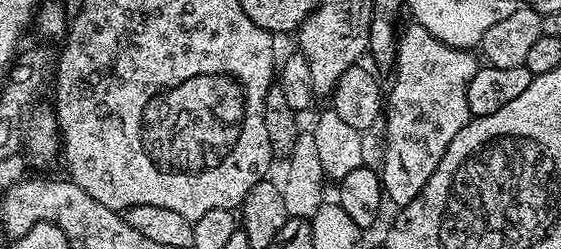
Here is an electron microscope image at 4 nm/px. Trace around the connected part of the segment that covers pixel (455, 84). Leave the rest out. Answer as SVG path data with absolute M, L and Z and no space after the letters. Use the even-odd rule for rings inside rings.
M410 25L400 32L397 40L397 61L393 75L393 88L387 91L387 106L383 111L383 127L385 123L385 164L379 167L383 195L386 200L397 203L398 208L406 207L415 201L417 194L431 181L431 173L443 161L443 153L447 153L447 145L470 121L467 105L467 85L471 85L471 77L475 77L479 59L472 50L463 47L452 47L439 41L427 29Z

